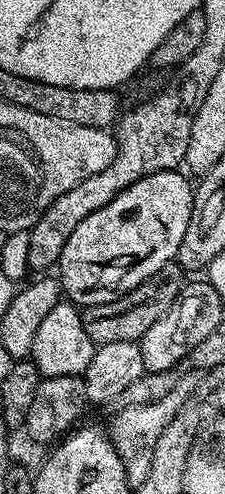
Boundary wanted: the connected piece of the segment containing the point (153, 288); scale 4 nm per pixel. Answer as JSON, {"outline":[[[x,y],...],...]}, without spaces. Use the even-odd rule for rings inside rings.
{"outline":[[[176,263],[160,267],[156,275],[144,279],[131,293],[125,293],[123,297],[117,297],[103,305],[87,305],[81,310],[84,331],[88,331],[88,339],[92,339],[95,346],[108,343],[135,343],[142,340],[144,331],[172,307],[172,303],[180,295],[184,284],[184,271]]]}

